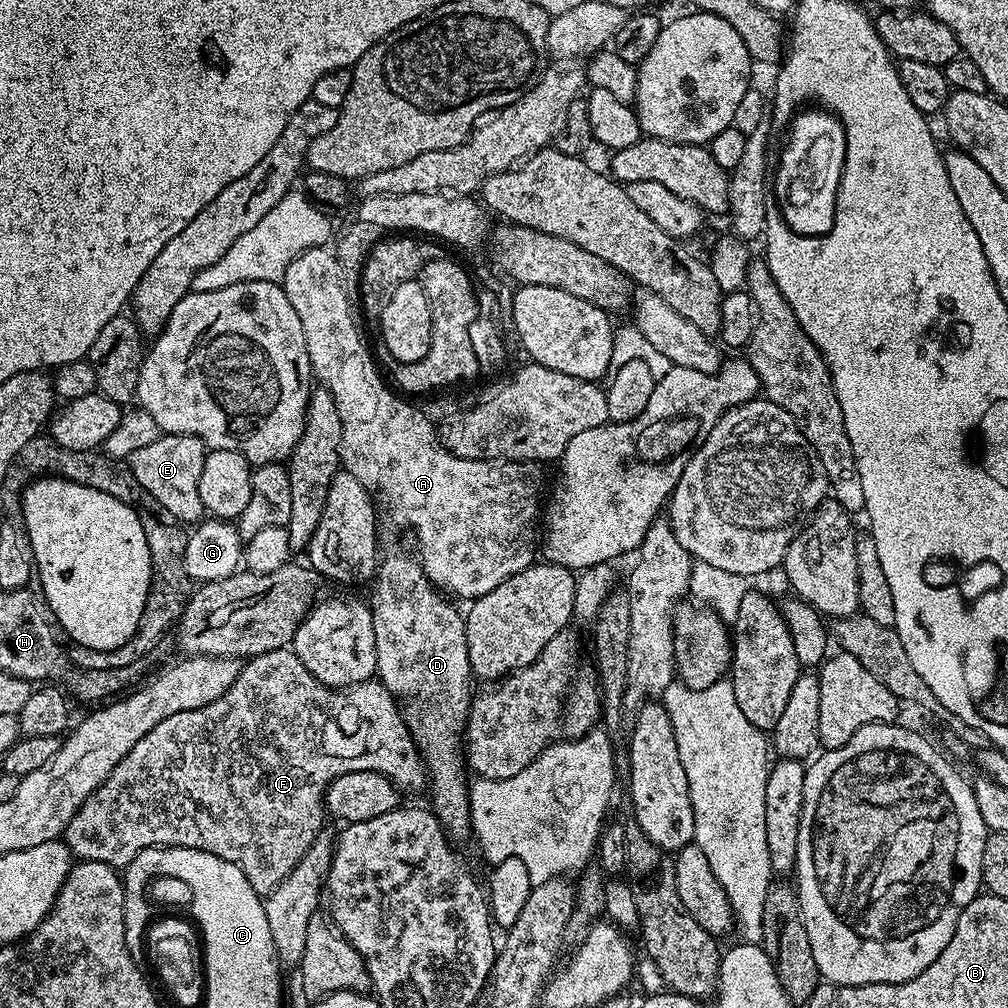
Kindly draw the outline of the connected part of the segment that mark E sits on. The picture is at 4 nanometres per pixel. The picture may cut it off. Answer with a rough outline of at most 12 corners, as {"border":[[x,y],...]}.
{"border":[[162,434],[128,469],[173,521],[205,519],[206,445]]}

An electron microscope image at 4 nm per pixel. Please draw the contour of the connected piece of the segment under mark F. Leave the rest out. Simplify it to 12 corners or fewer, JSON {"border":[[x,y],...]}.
{"border":[[291,647],[158,722],[62,839],[206,850],[267,898],[328,783],[425,787],[376,678]]}

